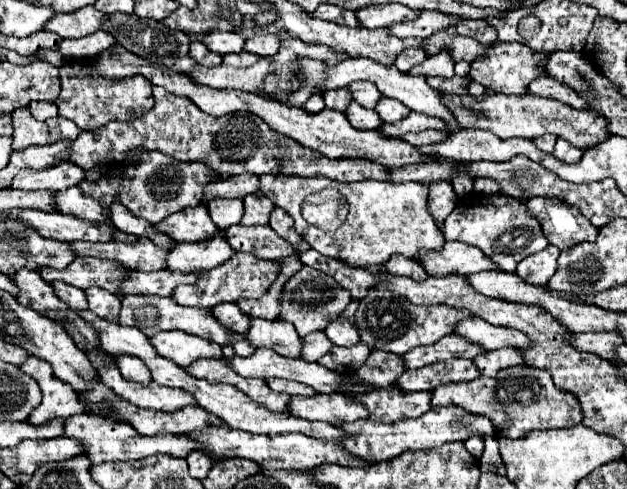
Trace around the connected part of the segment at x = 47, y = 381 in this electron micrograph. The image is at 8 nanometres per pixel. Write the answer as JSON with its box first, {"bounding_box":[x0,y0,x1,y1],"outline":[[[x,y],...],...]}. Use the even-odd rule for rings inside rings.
{"bounding_box":[19,357,83,425],"outline":[[[27,357],[27,361],[21,363],[19,369],[25,371],[29,377],[33,377],[43,393],[41,405],[33,409],[27,423],[41,425],[41,423],[49,423],[53,419],[65,419],[65,417],[83,413],[77,391],[73,391],[65,381],[57,379],[53,375],[53,367],[49,367],[49,363],[45,363],[43,359]]]}

